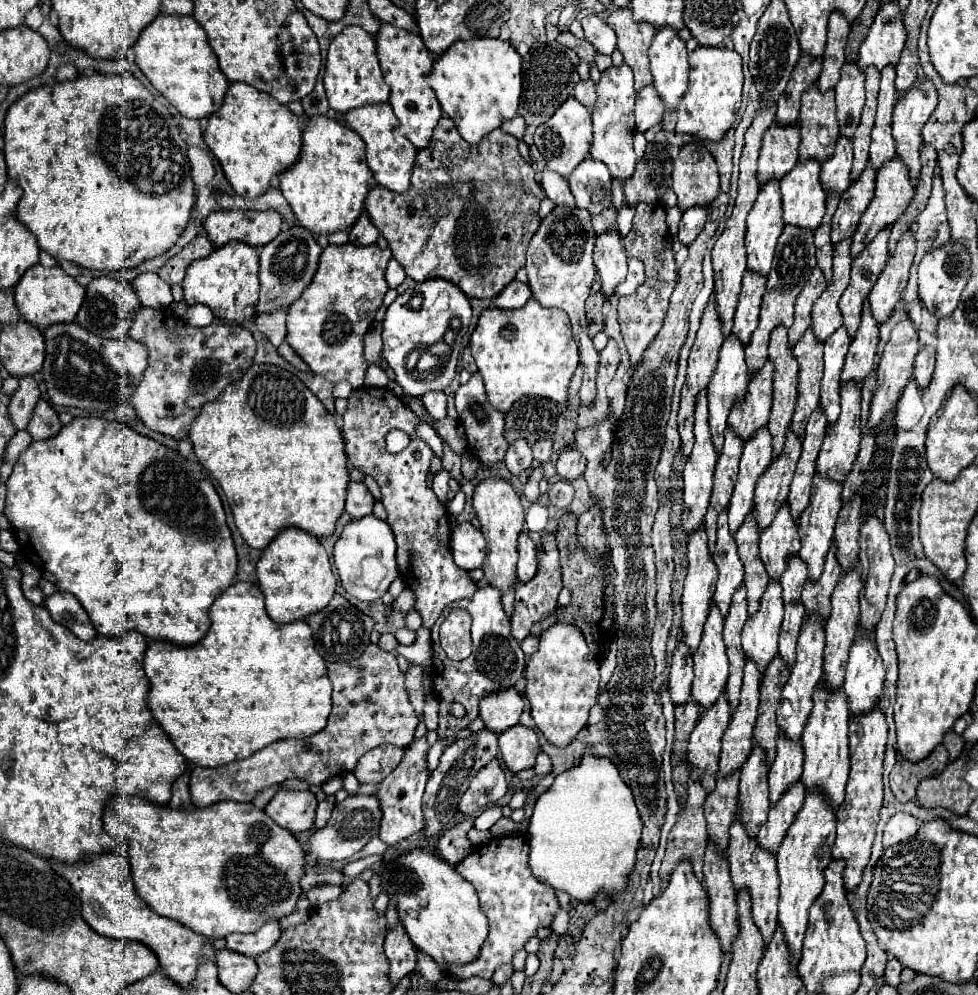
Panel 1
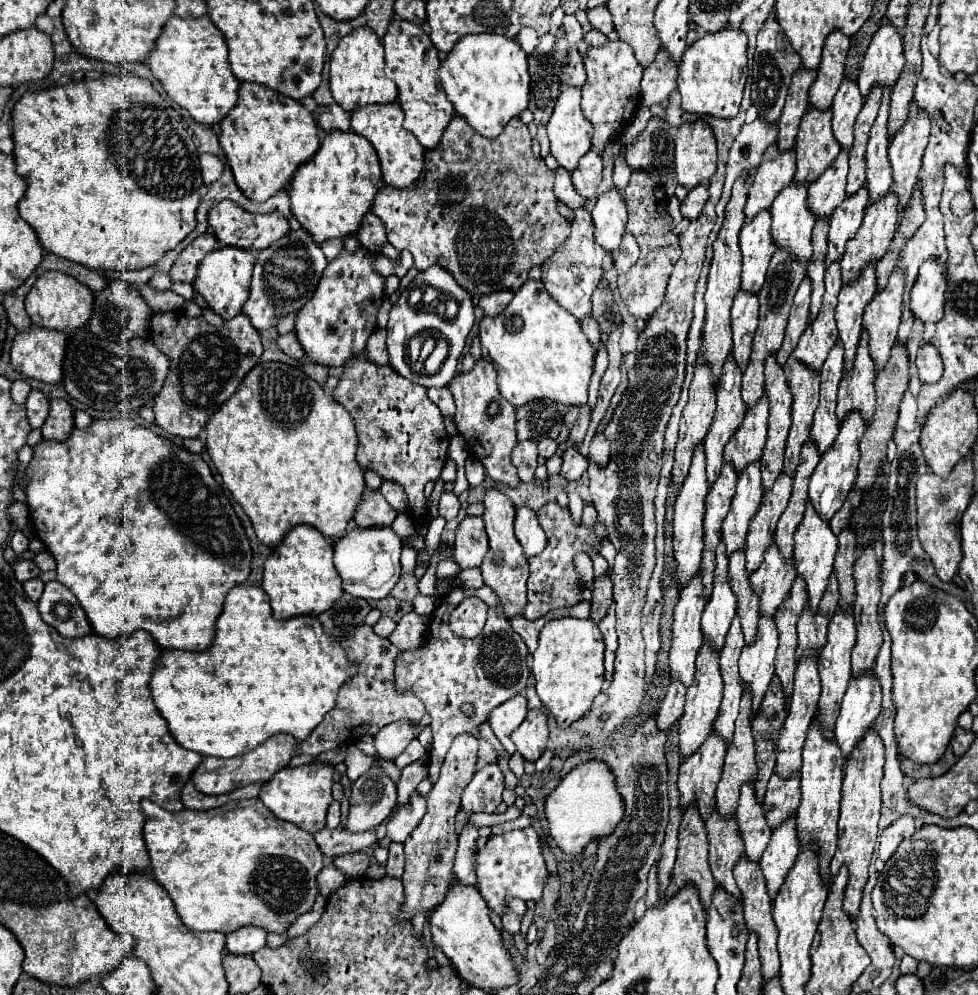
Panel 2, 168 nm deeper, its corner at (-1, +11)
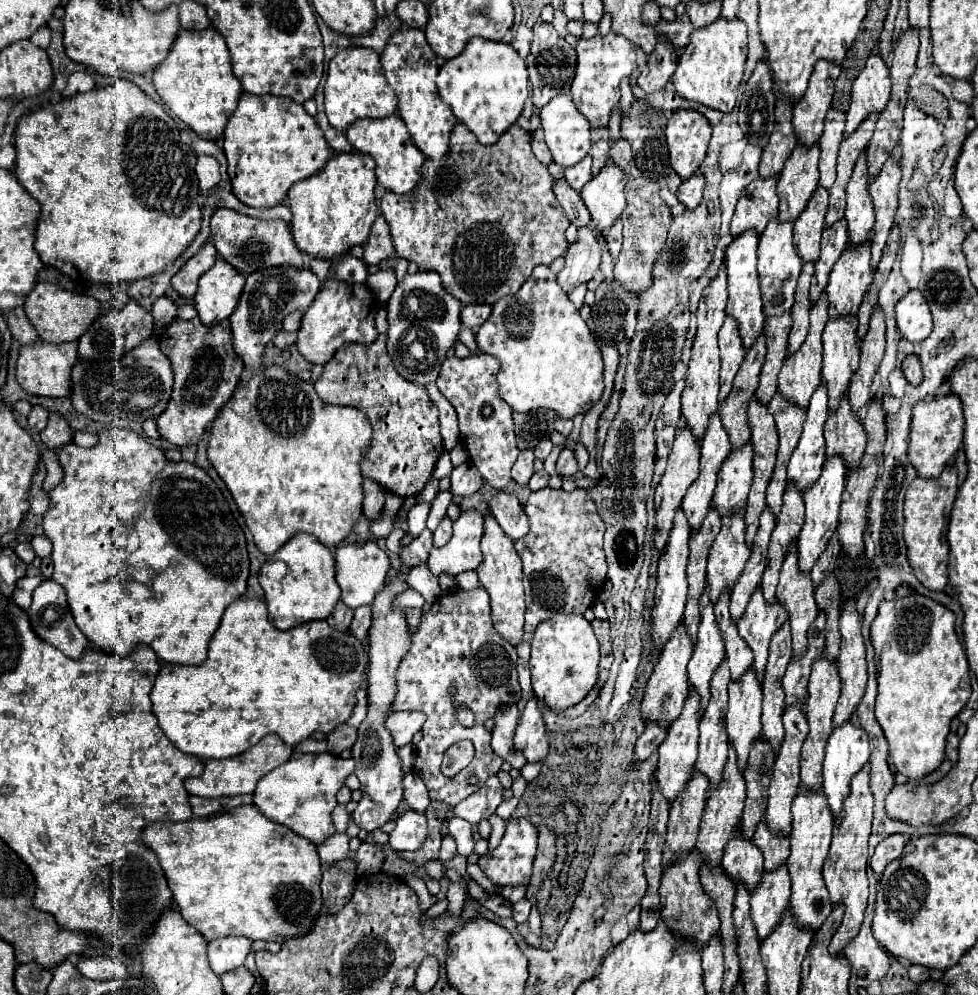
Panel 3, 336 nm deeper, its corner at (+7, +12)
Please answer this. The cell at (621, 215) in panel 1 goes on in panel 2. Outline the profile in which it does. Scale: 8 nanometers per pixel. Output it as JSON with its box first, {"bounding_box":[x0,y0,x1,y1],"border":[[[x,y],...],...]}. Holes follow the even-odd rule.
{"bounding_box":[614,159,632,193],"border":[[[616,159],[616,163],[614,163],[614,187],[616,187],[620,193],[626,191],[630,175],[632,175],[632,171],[630,171],[630,167],[626,165],[626,161],[624,161],[624,159]]]}

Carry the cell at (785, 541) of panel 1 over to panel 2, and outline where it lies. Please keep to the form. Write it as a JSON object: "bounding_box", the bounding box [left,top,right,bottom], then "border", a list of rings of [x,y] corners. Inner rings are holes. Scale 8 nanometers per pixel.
{"bounding_box":[750,539,796,617],"border":[[[772,539],[768,549],[764,551],[760,567],[750,575],[750,583],[754,591],[760,595],[762,615],[772,617],[776,613],[782,599],[788,595],[794,579],[796,579],[794,559],[784,559],[776,547],[776,541]]]}

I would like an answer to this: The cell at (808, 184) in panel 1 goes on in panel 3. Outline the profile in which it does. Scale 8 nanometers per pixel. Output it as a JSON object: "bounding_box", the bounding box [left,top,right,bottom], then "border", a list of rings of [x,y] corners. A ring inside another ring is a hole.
{"bounding_box":[758,222,802,316],"border":[[[768,222],[766,230],[760,234],[758,244],[758,276],[760,276],[760,292],[762,292],[762,312],[764,316],[780,316],[786,314],[794,304],[796,280],[802,270],[802,260],[792,242],[792,222]]]}

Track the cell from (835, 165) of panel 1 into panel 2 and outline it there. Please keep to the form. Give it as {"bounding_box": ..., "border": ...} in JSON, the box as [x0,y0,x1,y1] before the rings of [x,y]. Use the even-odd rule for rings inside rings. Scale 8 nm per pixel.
{"bounding_box":[808,149,848,217],"border":[[[840,149],[832,167],[828,167],[808,189],[808,207],[816,217],[830,217],[832,211],[846,199],[848,151]]]}

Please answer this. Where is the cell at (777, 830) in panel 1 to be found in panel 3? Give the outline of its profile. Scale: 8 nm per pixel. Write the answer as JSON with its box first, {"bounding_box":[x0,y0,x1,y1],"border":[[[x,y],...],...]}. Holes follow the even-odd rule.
{"bounding_box":[750,866,790,942],"border":[[[780,866],[774,872],[764,872],[760,886],[754,890],[750,898],[750,918],[756,926],[760,942],[780,924],[788,902],[790,902],[788,868]]]}

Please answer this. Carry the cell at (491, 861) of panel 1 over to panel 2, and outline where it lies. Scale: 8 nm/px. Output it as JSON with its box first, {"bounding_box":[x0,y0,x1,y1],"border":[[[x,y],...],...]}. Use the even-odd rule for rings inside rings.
{"bounding_box":[474,827,548,917],"border":[[[526,827],[504,835],[492,835],[488,843],[476,851],[474,873],[482,897],[486,899],[490,911],[498,917],[510,911],[506,901],[508,897],[516,897],[522,901],[540,901],[544,885],[548,881],[548,871],[536,831],[532,827]]]}

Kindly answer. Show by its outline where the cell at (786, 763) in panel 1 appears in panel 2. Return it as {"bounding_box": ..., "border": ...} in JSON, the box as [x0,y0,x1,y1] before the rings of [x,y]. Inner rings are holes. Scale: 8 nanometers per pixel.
{"bounding_box":[764,771,800,829],"border":[[[798,771],[792,773],[788,779],[782,779],[774,773],[768,781],[764,809],[768,825],[774,829],[778,827],[788,815],[794,815],[800,803],[800,775]]]}

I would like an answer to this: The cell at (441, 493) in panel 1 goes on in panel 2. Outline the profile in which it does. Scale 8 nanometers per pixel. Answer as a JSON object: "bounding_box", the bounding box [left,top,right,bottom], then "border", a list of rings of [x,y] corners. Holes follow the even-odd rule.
{"bounding_box":[438,491,460,519],"border":[[[442,491],[440,503],[438,503],[438,515],[444,519],[454,519],[458,515],[460,501],[452,491]]]}

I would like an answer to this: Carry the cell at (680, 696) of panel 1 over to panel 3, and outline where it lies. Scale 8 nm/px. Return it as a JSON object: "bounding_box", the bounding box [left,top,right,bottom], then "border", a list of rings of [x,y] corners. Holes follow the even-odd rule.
{"bounding_box":[634,722,666,762],"border":[[[648,722],[644,734],[642,734],[642,736],[638,738],[638,742],[636,742],[634,762],[644,762],[644,760],[648,760],[648,758],[652,756],[652,752],[658,750],[658,746],[662,744],[664,738],[666,738],[666,730],[660,728],[658,724]]]}

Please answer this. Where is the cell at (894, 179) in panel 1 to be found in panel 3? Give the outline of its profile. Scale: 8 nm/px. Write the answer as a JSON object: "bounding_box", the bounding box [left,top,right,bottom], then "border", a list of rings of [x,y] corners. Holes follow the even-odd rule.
{"bounding_box":[826,240,872,318],"border":[[[870,240],[858,248],[846,248],[834,264],[826,288],[830,318],[858,314],[860,302],[872,284]]]}

